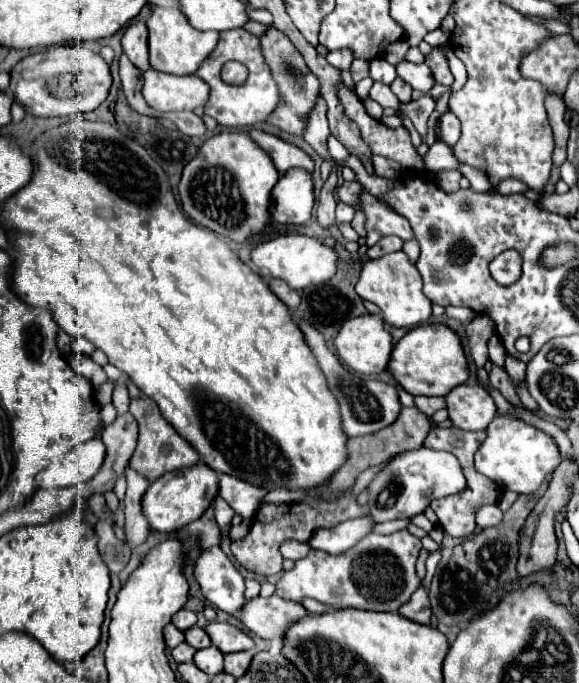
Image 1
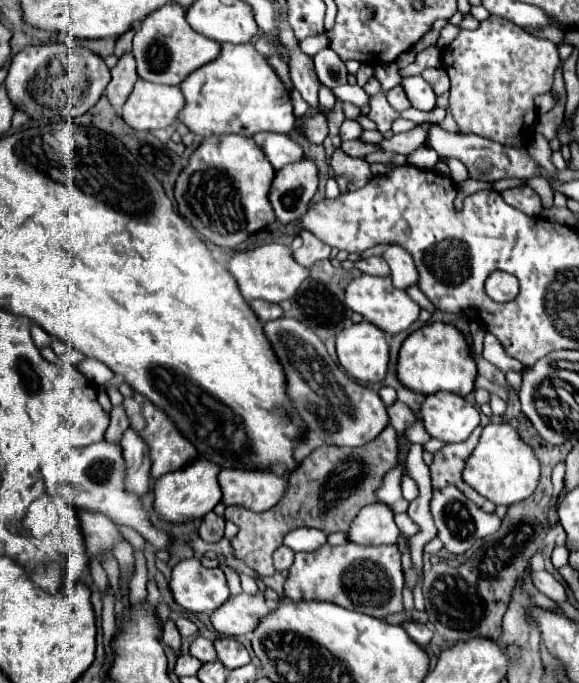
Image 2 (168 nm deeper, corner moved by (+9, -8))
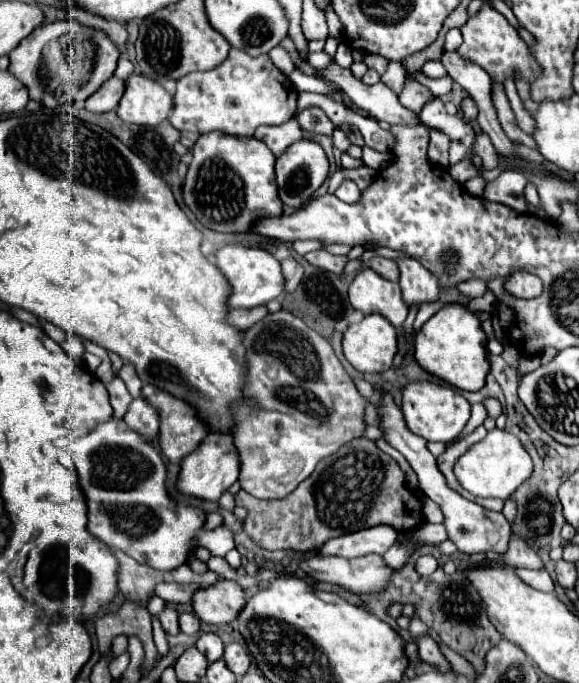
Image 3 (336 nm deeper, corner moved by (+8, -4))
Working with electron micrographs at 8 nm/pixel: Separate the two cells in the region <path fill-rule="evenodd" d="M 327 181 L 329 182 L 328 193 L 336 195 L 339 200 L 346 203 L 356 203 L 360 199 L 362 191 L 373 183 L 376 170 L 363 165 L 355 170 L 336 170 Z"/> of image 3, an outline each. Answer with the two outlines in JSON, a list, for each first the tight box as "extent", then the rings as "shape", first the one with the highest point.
[{"extent":[327,165,376,195],"shape":[[[363,165],[361,168],[355,168],[355,170],[336,170],[335,174],[332,174],[327,181],[329,182],[328,193],[335,195],[335,192],[339,189],[342,182],[350,181],[354,182],[360,191],[364,191],[373,183],[373,178],[375,178],[376,170],[370,168],[369,166]]]},{"extent":[335,181,362,203],"shape":[[[345,181],[341,183],[335,195],[343,202],[356,203],[360,199],[361,193],[362,191],[359,190],[359,187],[354,182]]]}]

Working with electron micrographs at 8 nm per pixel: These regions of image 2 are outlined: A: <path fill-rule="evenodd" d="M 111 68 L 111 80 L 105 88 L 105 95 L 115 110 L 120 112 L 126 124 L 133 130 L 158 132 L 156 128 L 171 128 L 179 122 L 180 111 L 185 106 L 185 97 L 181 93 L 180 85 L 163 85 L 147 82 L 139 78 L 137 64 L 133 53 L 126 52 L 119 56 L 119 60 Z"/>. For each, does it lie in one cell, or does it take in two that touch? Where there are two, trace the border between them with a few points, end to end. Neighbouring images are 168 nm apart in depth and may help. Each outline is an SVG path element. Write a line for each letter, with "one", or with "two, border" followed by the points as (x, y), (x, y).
A: two, border (138, 76), (129, 93), (119, 110)

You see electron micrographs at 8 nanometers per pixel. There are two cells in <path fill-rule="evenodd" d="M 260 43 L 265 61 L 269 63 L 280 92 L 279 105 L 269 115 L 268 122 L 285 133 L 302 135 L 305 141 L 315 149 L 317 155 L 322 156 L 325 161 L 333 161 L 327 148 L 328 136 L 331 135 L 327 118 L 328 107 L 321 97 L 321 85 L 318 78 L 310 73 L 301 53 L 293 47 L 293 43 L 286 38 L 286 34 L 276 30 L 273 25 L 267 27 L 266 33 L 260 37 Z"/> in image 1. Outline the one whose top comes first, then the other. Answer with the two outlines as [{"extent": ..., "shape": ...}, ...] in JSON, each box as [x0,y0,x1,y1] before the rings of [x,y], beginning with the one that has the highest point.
[{"extent":[260,25,321,136],"shape":[[[273,25],[267,27],[266,33],[260,37],[260,43],[265,61],[269,63],[280,92],[279,105],[269,115],[268,122],[285,133],[300,136],[303,134],[306,115],[309,115],[315,100],[321,97],[321,85],[319,85],[318,78],[310,73],[301,53],[298,53],[297,48],[293,47],[293,43],[286,38],[286,34],[276,30]]]},{"extent":[302,97,333,161],"shape":[[[320,97],[315,100],[314,106],[306,115],[305,127],[302,137],[315,149],[317,155],[322,156],[326,161],[333,161],[327,148],[328,136],[331,135],[327,118],[327,103]]]}]

